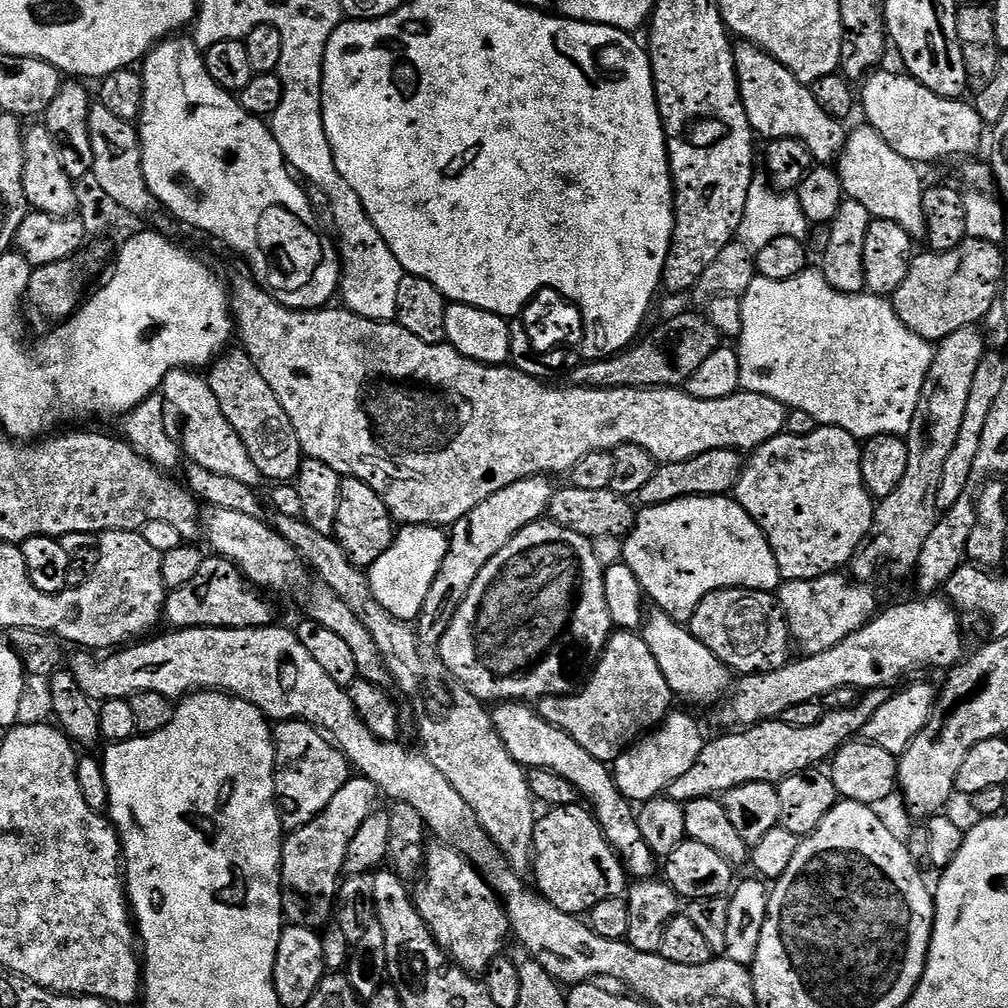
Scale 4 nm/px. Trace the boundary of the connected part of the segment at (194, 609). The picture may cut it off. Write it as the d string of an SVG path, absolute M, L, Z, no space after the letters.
M209 555L198 574L182 587L169 591L164 620L172 630L182 628L270 628L277 623L276 608L257 585L225 556Z

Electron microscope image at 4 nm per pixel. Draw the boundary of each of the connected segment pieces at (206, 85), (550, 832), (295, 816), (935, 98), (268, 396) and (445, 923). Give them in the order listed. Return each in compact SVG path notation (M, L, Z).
M177 35L160 41L142 61L142 77L144 82L144 97L138 124L140 133L140 149L142 150L142 170L146 174L146 184L156 198L156 203L161 209L169 208L178 219L200 232L209 232L216 240L221 240L228 248L233 248L242 259L248 263L251 279L264 288L282 306L299 308L301 310L319 310L333 303L340 287L340 254L333 237L320 228L318 218L311 209L310 199L307 198L305 185L290 171L284 160L278 142L272 136L272 129L259 116L251 116L242 110L239 99L233 93L222 90L214 78L210 78L210 70L206 70L204 52L199 48L195 39Z
M580 802L549 807L545 812L548 813L537 819L534 830L534 882L541 897L558 910L579 917L591 913L592 908L598 906L598 902L606 902L606 898L624 896L630 877L623 860L616 855L616 849L604 837L595 815Z
M285 720L274 728L276 742L276 794L280 805L280 818L288 830L295 830L316 820L330 798L342 790L350 778L350 765L344 753L325 733L303 720Z
M877 70L863 81L861 88L864 89L859 89L858 100L862 105L862 112L864 108L865 118L868 119L865 121L874 130L878 130L878 134L882 134L882 138L886 138L886 142L891 148L898 150L898 154L902 154L902 158L911 160L920 166L932 164L935 160L948 160L951 156L975 157L972 155L979 150L980 143L986 140L986 132L984 136L986 125L971 103L964 104L963 99L948 100L945 96L934 94L929 88L922 86L907 74L899 76L896 72L884 71Z
M243 350L231 352L219 362L213 363L207 373L206 379L214 390L214 398L218 398L218 406L222 414L226 414L226 422L230 422L238 438L242 438L261 477L271 482L295 481L302 463L298 434L294 434L294 426L290 418L286 418L282 402L278 402L274 390L266 386L266 378L258 374L258 366L254 366L248 353Z
M443 842L433 843L433 848L427 849L424 857L422 875L419 877L420 885L414 888L414 903L416 909L422 914L426 926L432 931L437 944L448 953L452 963L465 972L483 974L494 962L497 956L505 951L504 943L510 940L510 927L508 915L504 912L499 896L494 889L484 881L484 876L469 862L468 858L454 848L449 848Z

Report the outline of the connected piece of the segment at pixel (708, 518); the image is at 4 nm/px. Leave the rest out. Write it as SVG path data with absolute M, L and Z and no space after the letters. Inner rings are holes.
M731 495L687 496L674 502L641 507L636 514L635 526L623 537L622 544L625 565L609 563L604 569L606 606L610 606L613 625L620 630L639 629L646 619L640 588L656 603L659 611L684 626L691 621L698 602L702 602L706 594L723 588L753 588L759 592L775 593L782 583L780 567L774 558L774 550L770 550L766 534Z

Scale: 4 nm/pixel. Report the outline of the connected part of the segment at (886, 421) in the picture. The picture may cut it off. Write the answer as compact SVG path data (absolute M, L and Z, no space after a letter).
M809 270L798 274L794 278L786 278L785 280L775 280L774 278L766 278L765 276L757 275L750 282L750 286L742 294L742 334L738 341L738 355L740 357L740 387L745 392L753 392L754 394L766 394L766 398L774 398L778 402L782 402L785 408L789 410L806 411L811 418L816 420L817 425L827 426L829 428L841 428L856 437L857 440L863 442L874 438L875 436L899 436L901 438L907 437L910 426L914 422L914 410L918 410L918 398L922 398L922 386L926 382L926 374L932 365L932 353L934 351L933 345L929 341L923 340L918 334L914 334L904 323L898 318L898 314L892 308L891 299L882 296L873 296L871 294L857 294L855 296L848 296L845 292L834 290L834 286L830 286L830 282L826 282L823 271Z

